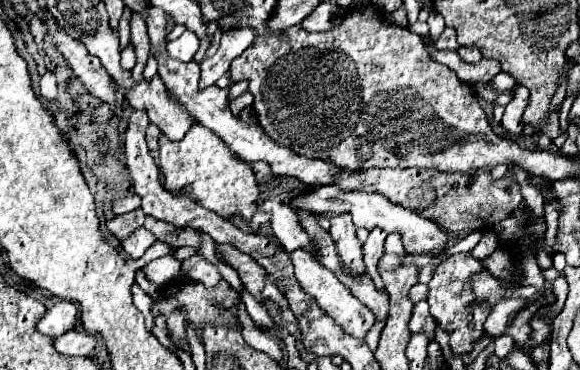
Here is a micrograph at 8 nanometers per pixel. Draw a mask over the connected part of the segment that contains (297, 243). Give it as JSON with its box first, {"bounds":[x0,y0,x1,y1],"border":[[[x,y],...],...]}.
{"bounds":[255,199,313,253],"border":[[[259,199],[255,207],[257,211],[265,211],[271,215],[271,229],[275,237],[281,241],[281,245],[285,247],[285,251],[295,251],[297,247],[303,247],[313,253],[311,239],[301,229],[299,219],[289,205],[281,201],[273,201],[273,199]]]}

